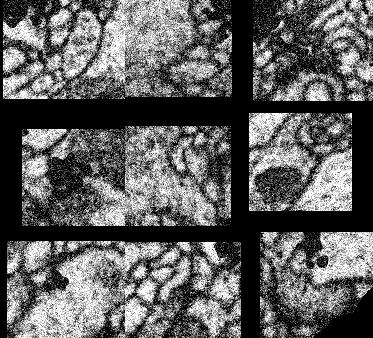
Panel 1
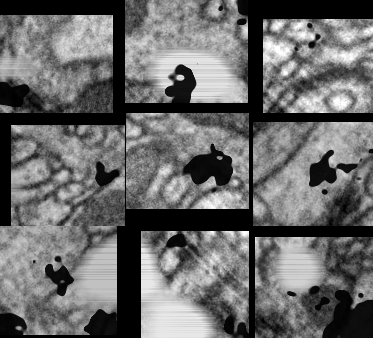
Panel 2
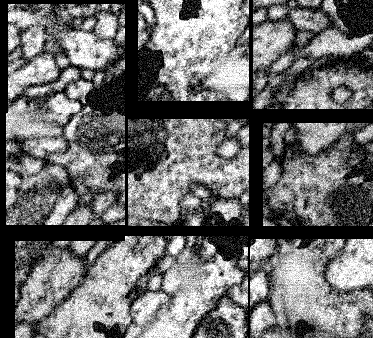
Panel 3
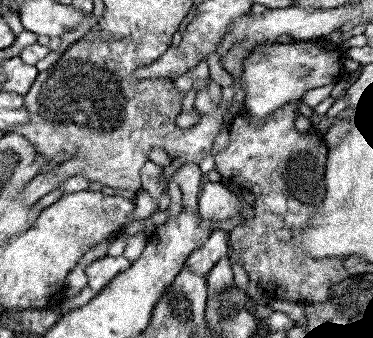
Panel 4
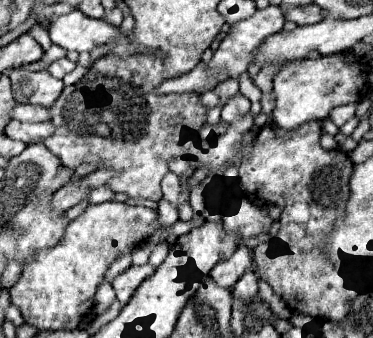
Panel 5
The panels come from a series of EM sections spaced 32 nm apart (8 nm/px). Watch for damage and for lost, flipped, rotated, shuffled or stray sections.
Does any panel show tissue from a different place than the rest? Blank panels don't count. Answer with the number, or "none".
none

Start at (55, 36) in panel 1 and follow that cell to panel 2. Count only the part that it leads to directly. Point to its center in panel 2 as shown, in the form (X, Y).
(97, 134)

